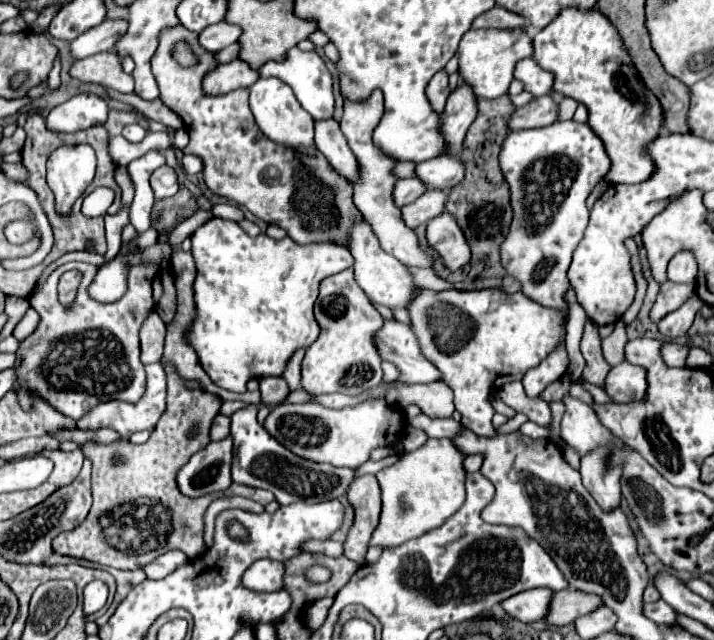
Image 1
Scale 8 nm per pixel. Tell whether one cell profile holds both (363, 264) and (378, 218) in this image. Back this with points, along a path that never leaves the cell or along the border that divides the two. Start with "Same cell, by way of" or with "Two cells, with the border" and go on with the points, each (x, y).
Two cells, with the border (360, 216), (364, 216), (372, 226), (380, 247), (386, 253), (396, 257), (398, 261), (407, 265), (408, 268)

